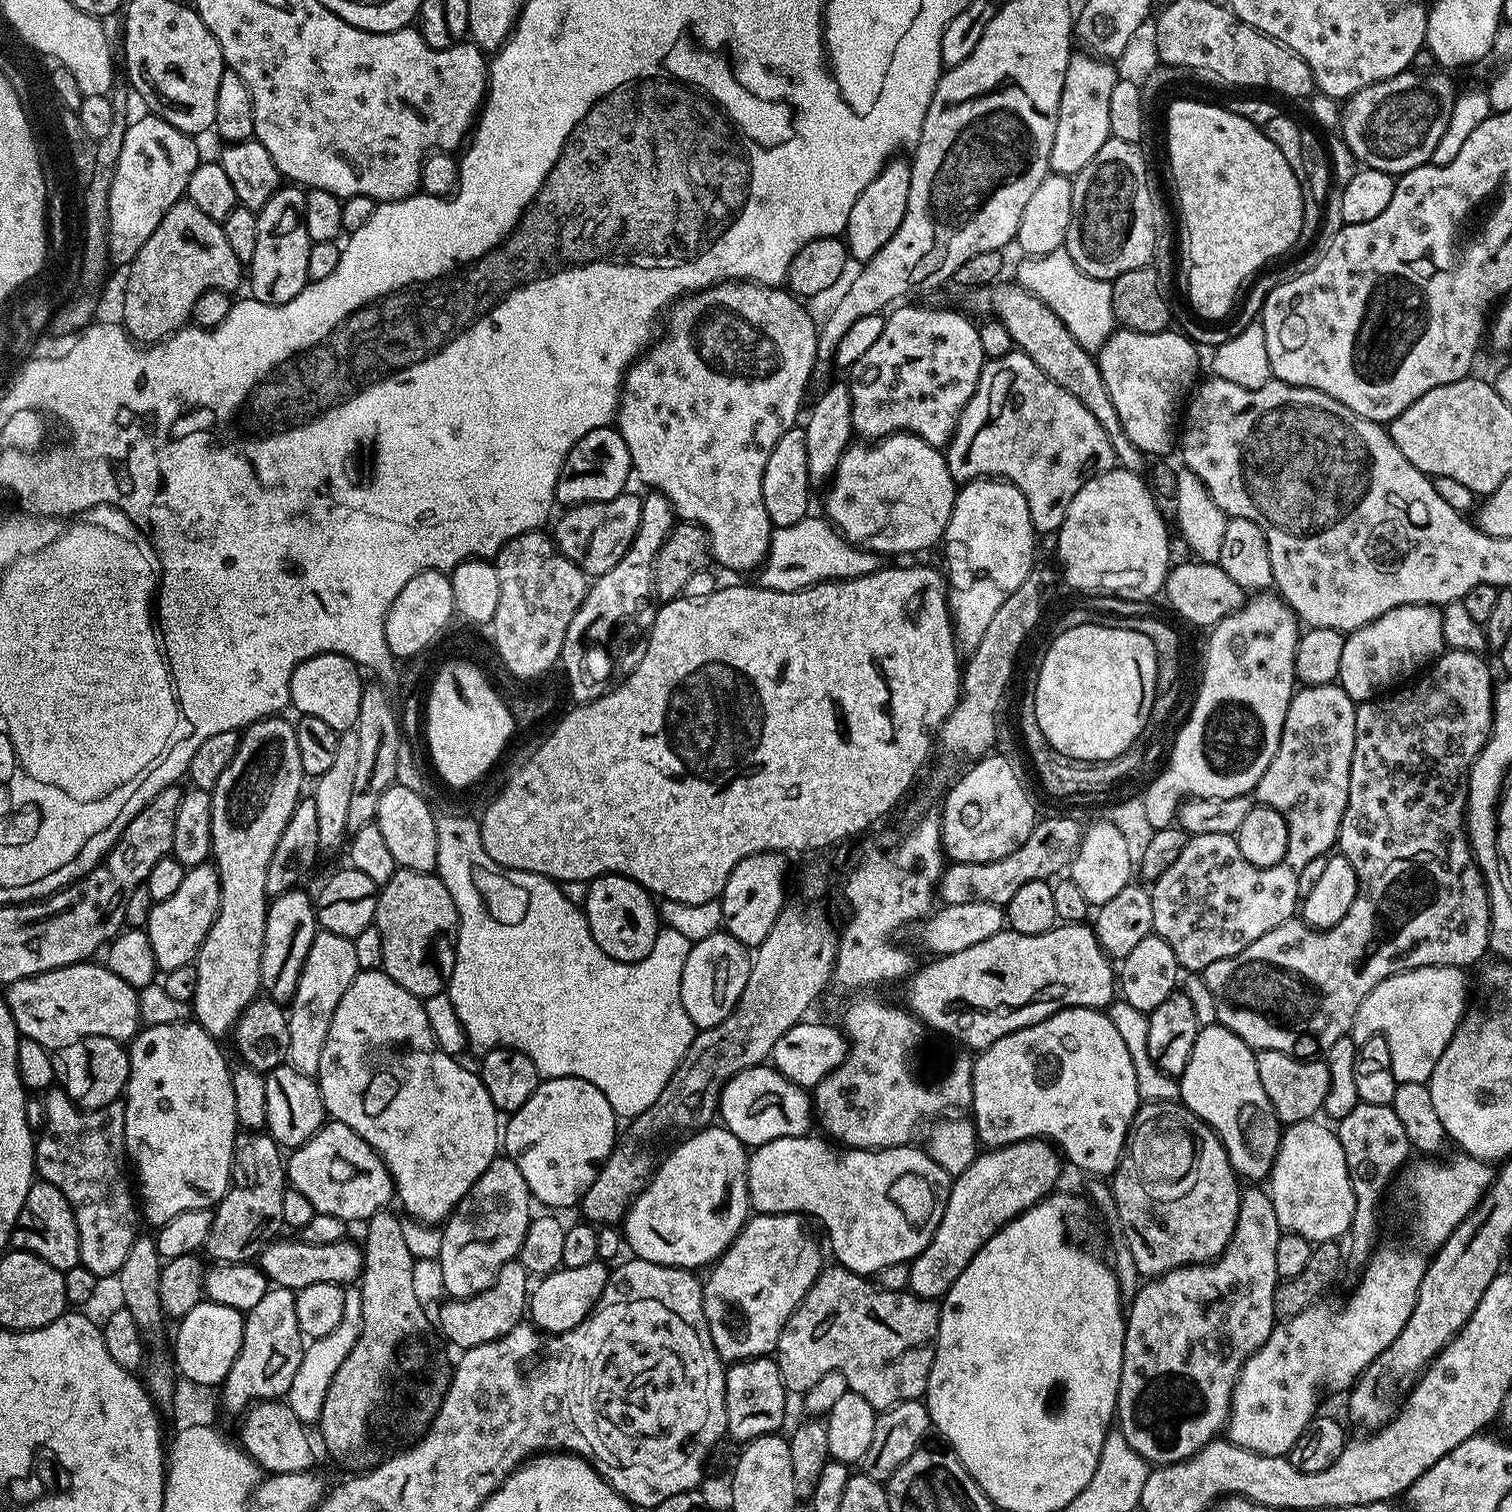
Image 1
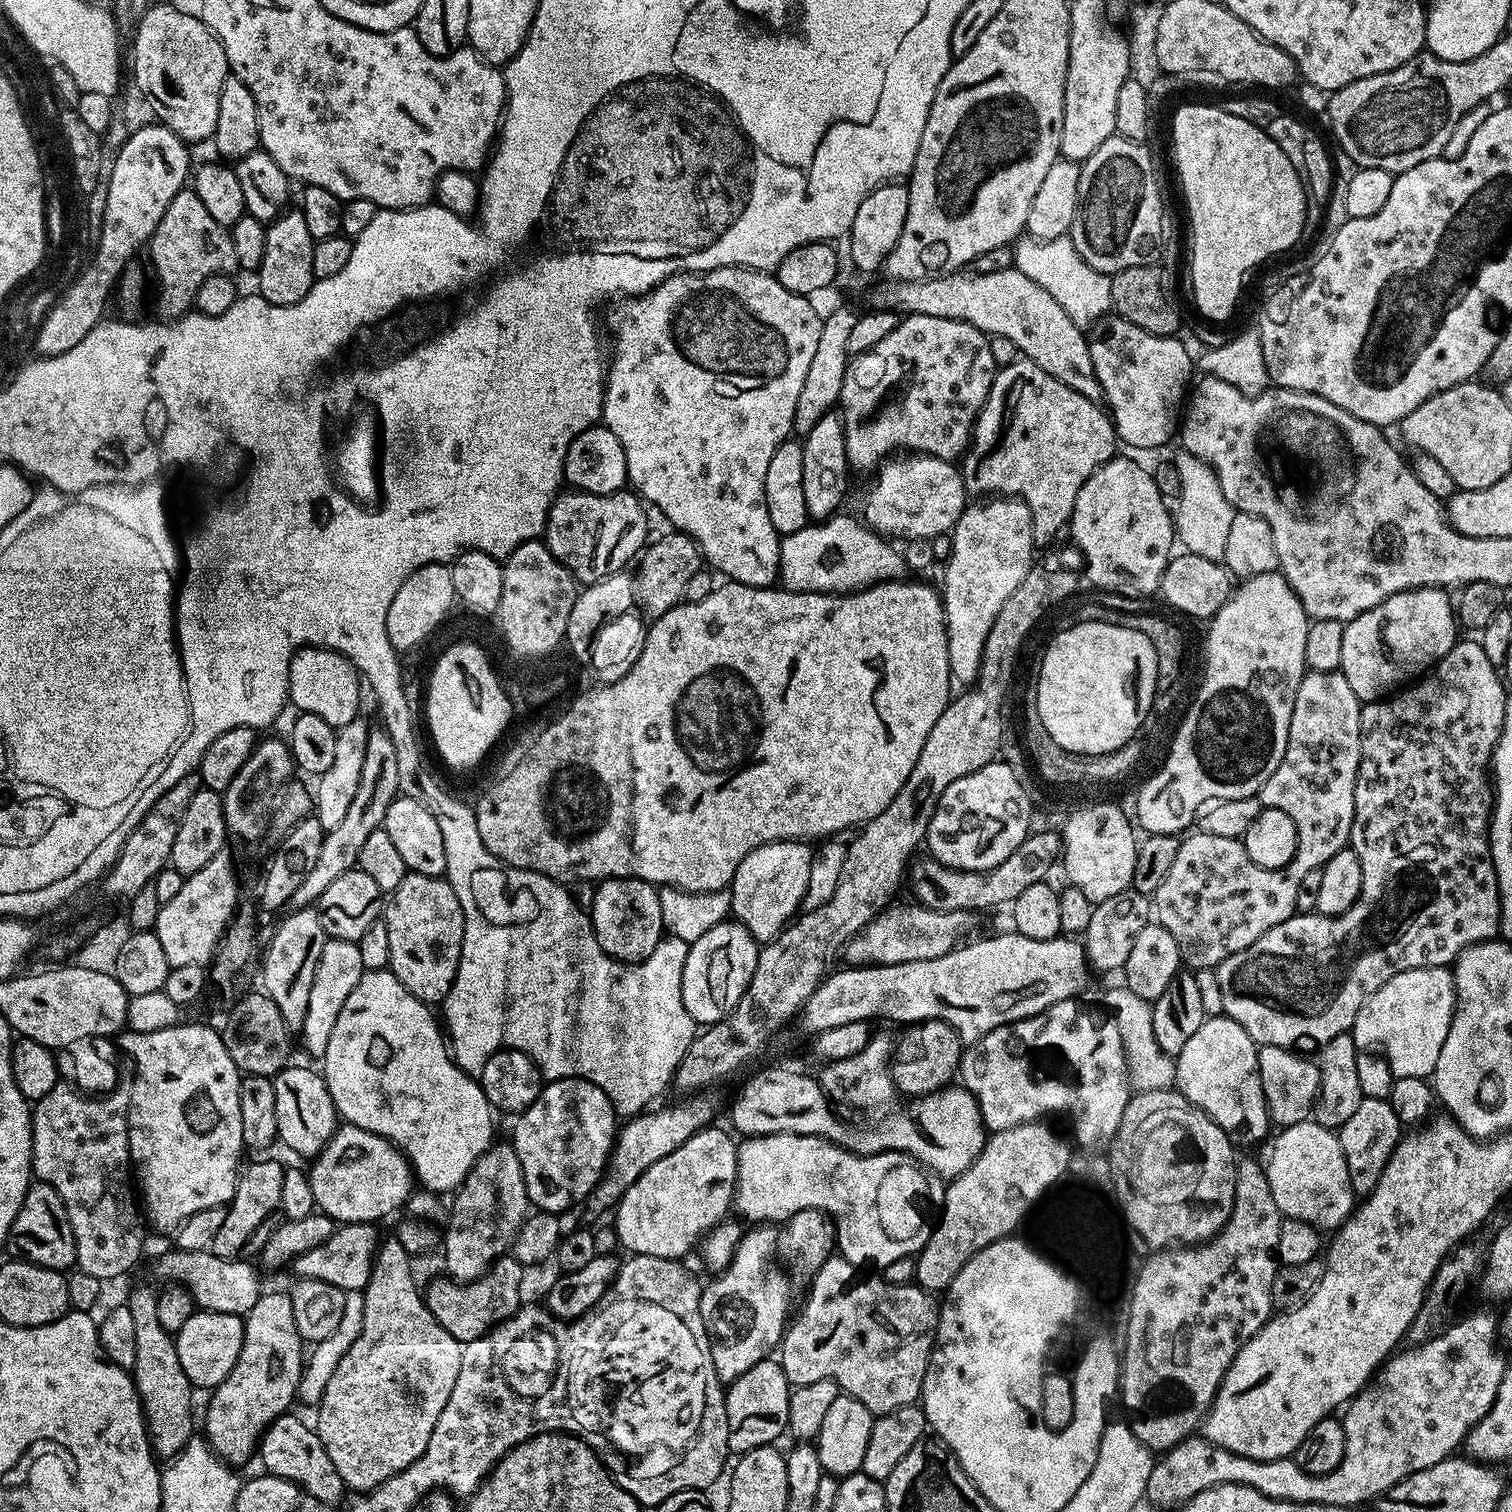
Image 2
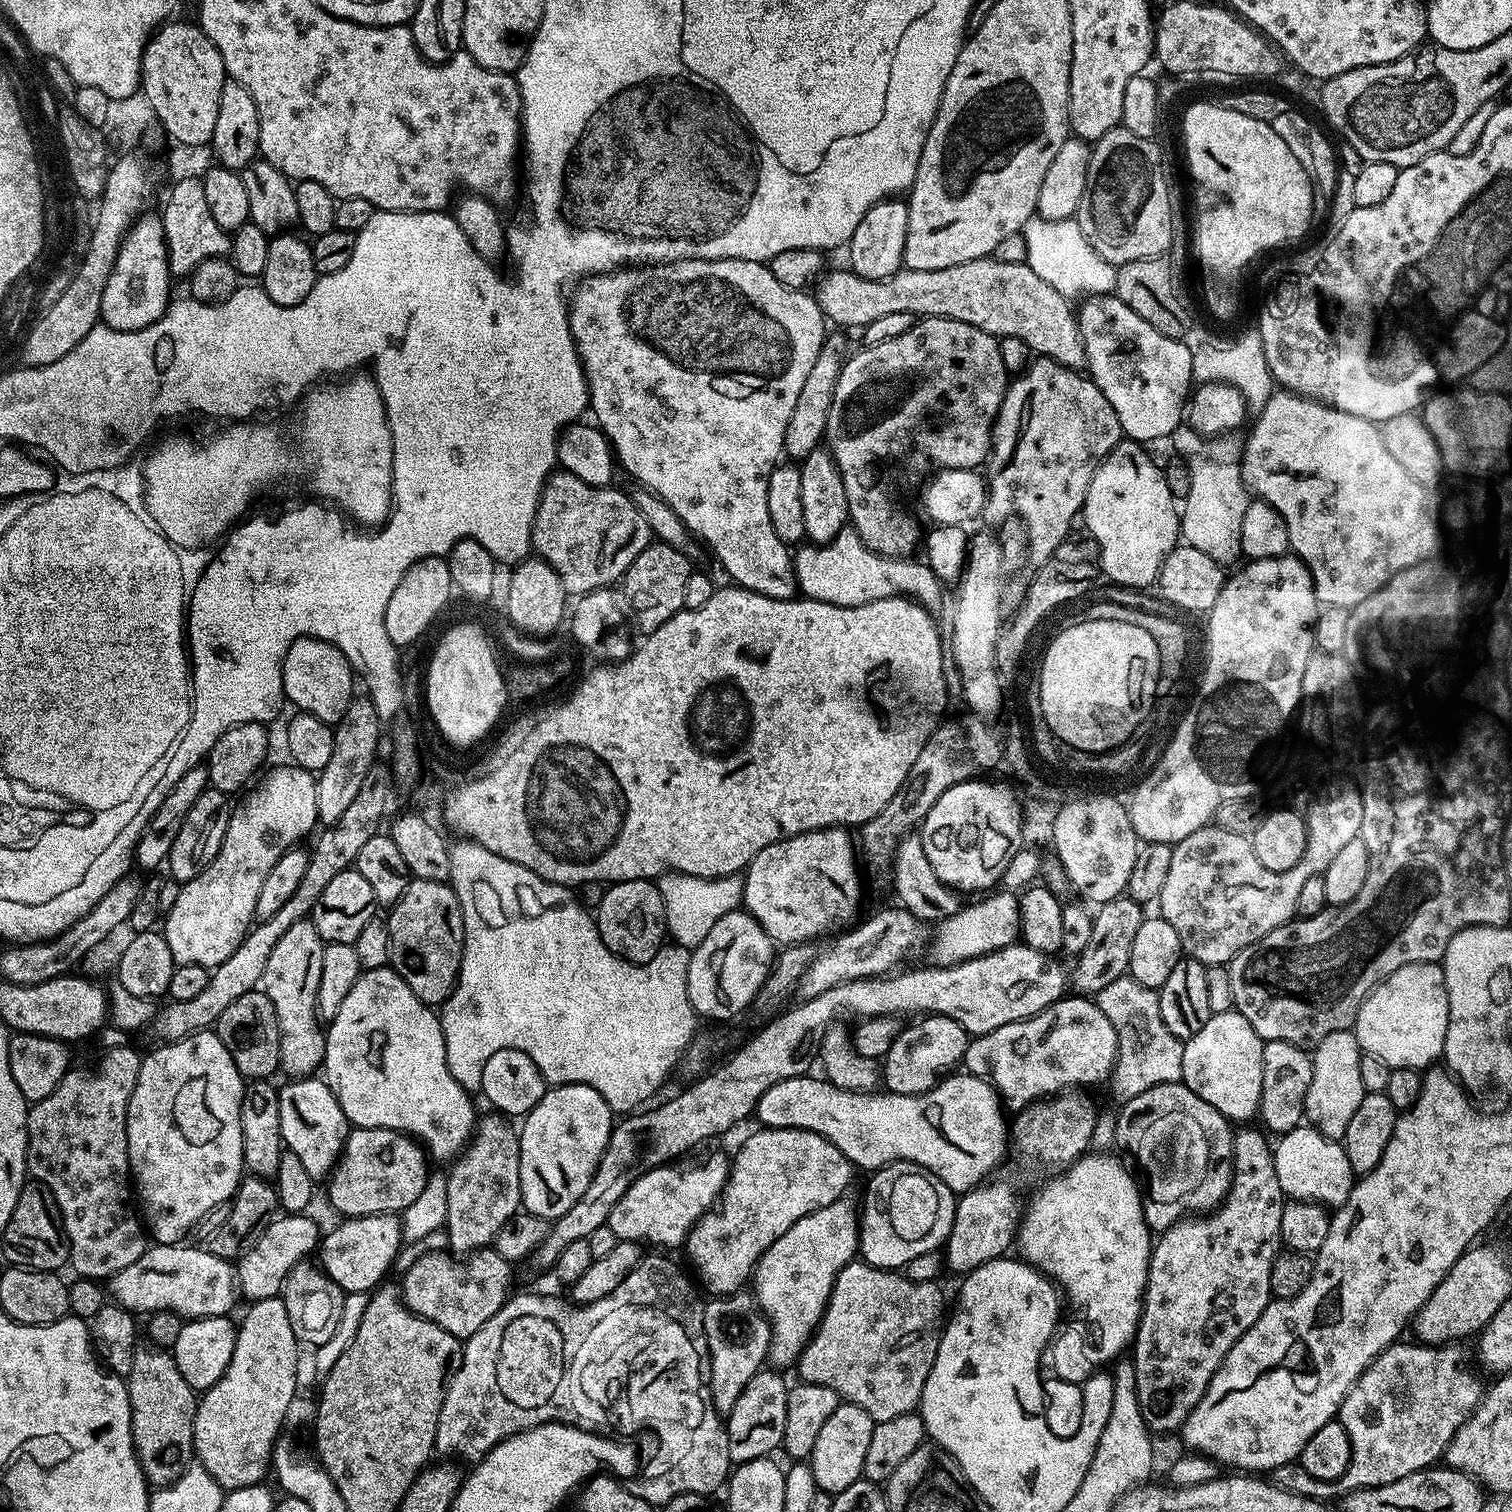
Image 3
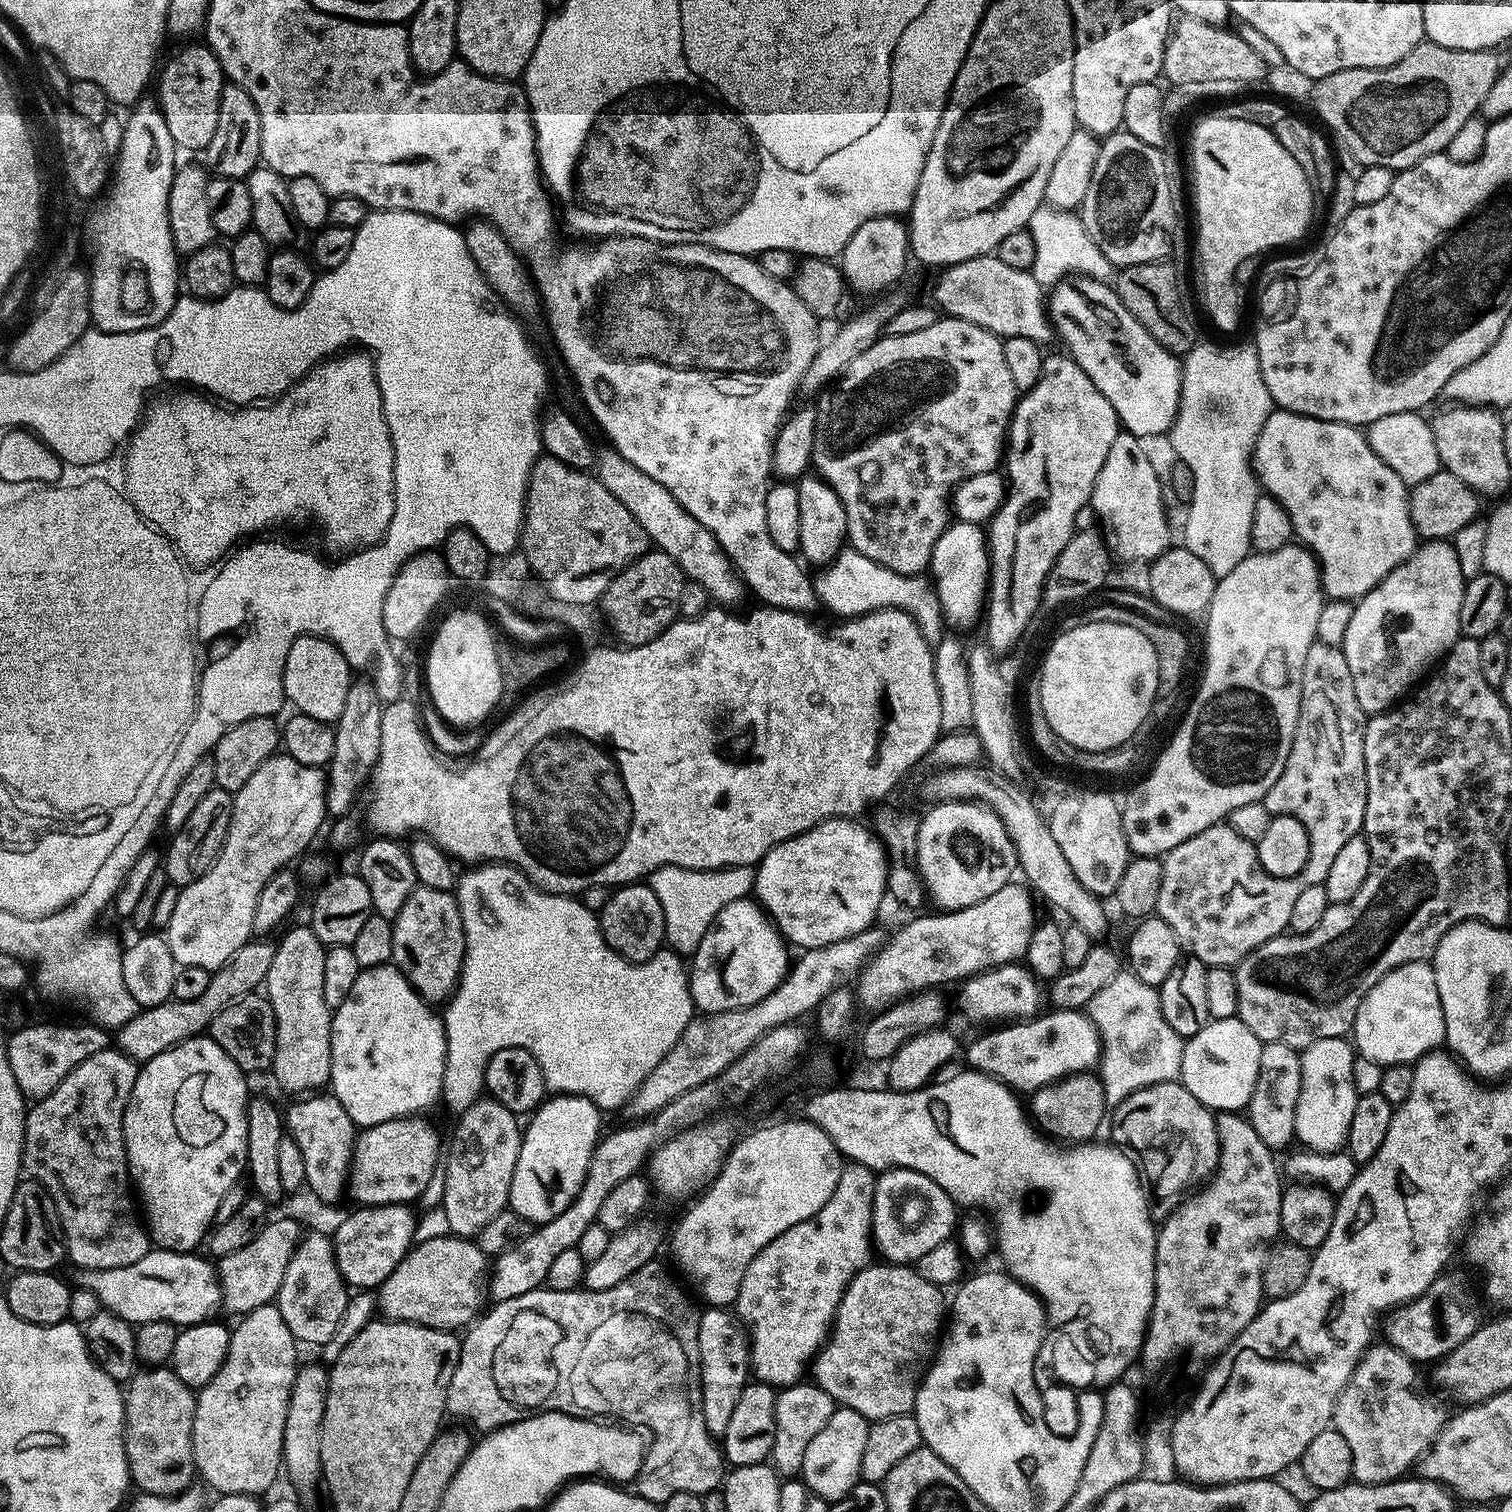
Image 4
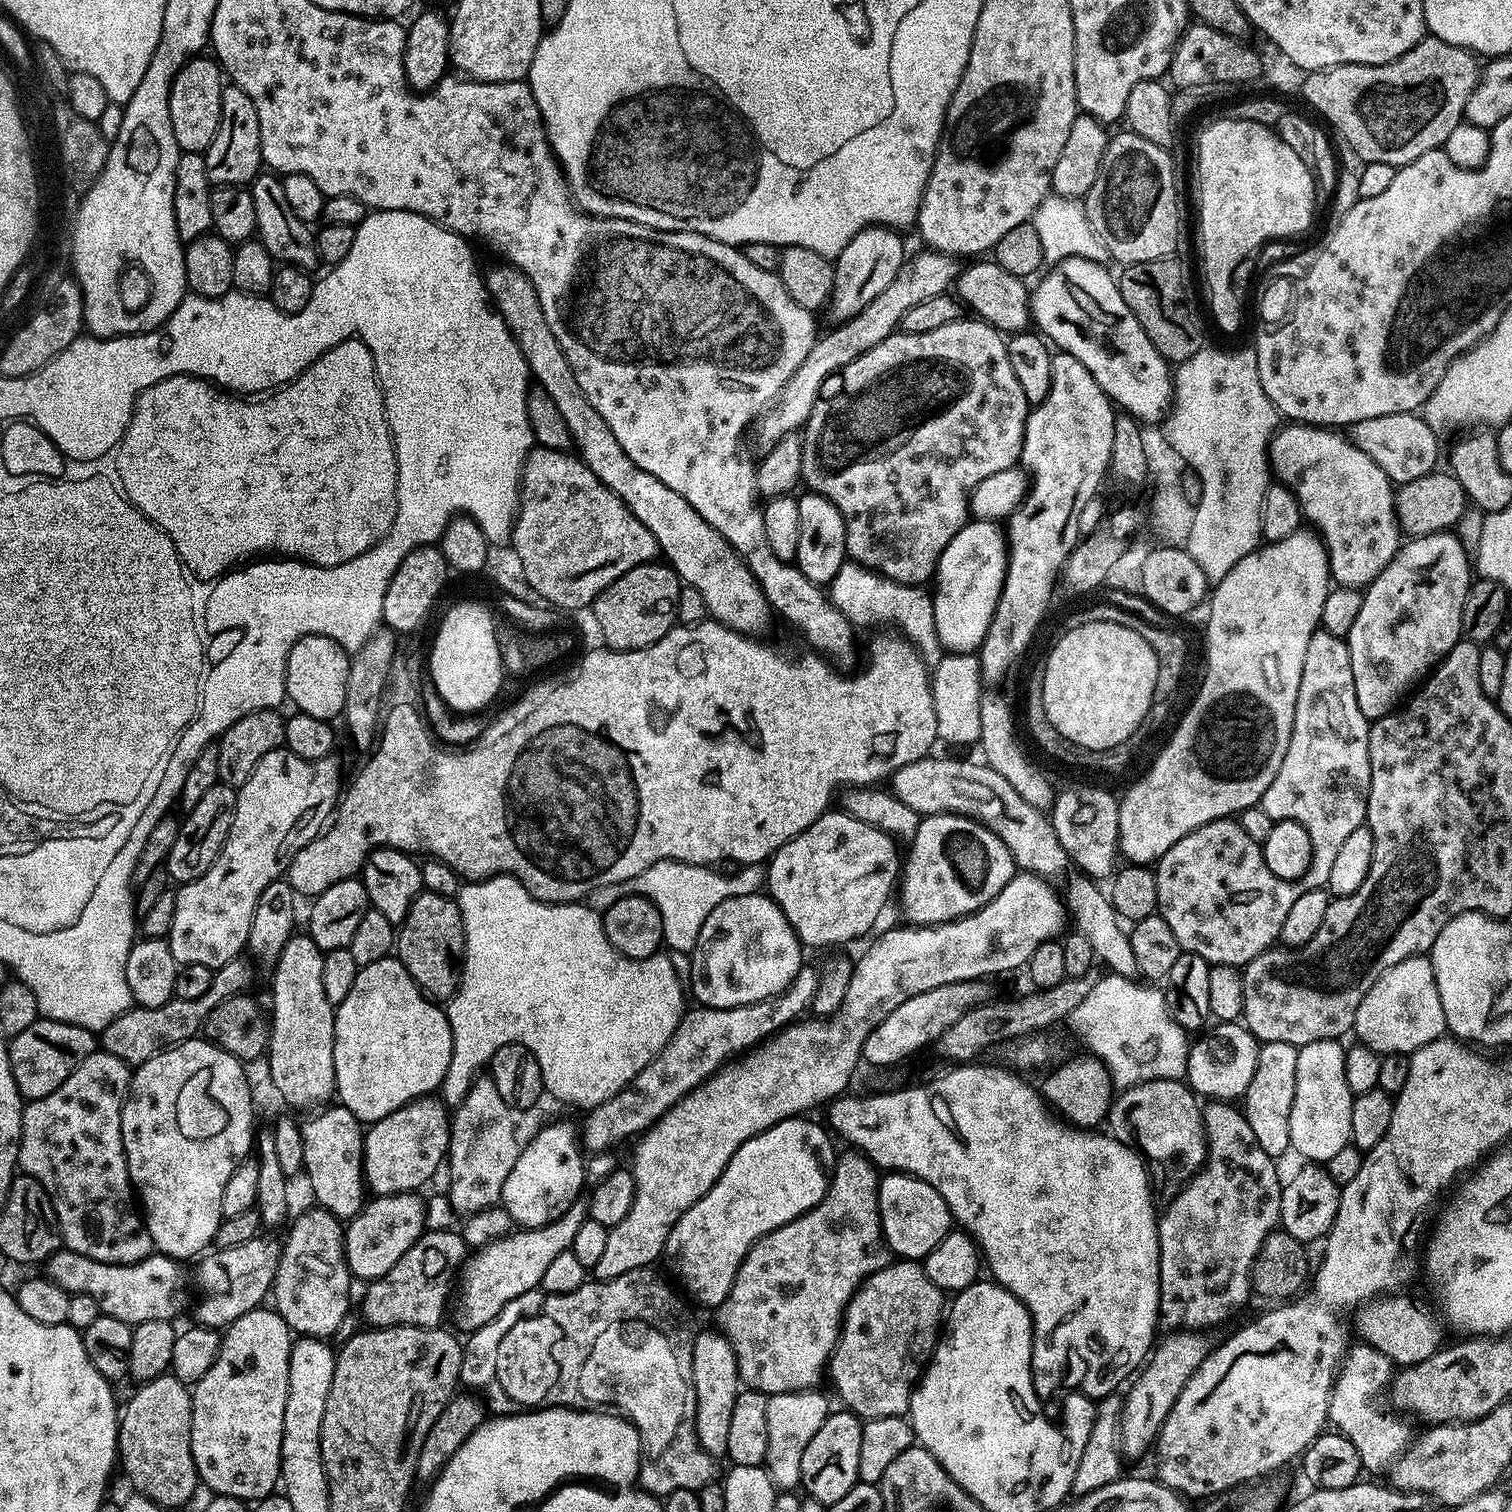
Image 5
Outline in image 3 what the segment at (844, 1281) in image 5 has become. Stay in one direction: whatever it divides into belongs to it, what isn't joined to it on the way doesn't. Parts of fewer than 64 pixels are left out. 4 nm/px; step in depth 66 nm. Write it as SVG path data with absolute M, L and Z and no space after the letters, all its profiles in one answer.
M841 1198L829 1208L817 1208L794 1222L794 1226L790 1226L786 1234L777 1236L756 1262L754 1304L772 1330L768 1360L776 1363L773 1365L777 1369L785 1370L799 1361L824 1317L838 1274L847 1264L853 1263L857 1255L860 1238L858 1212L846 1201Z

